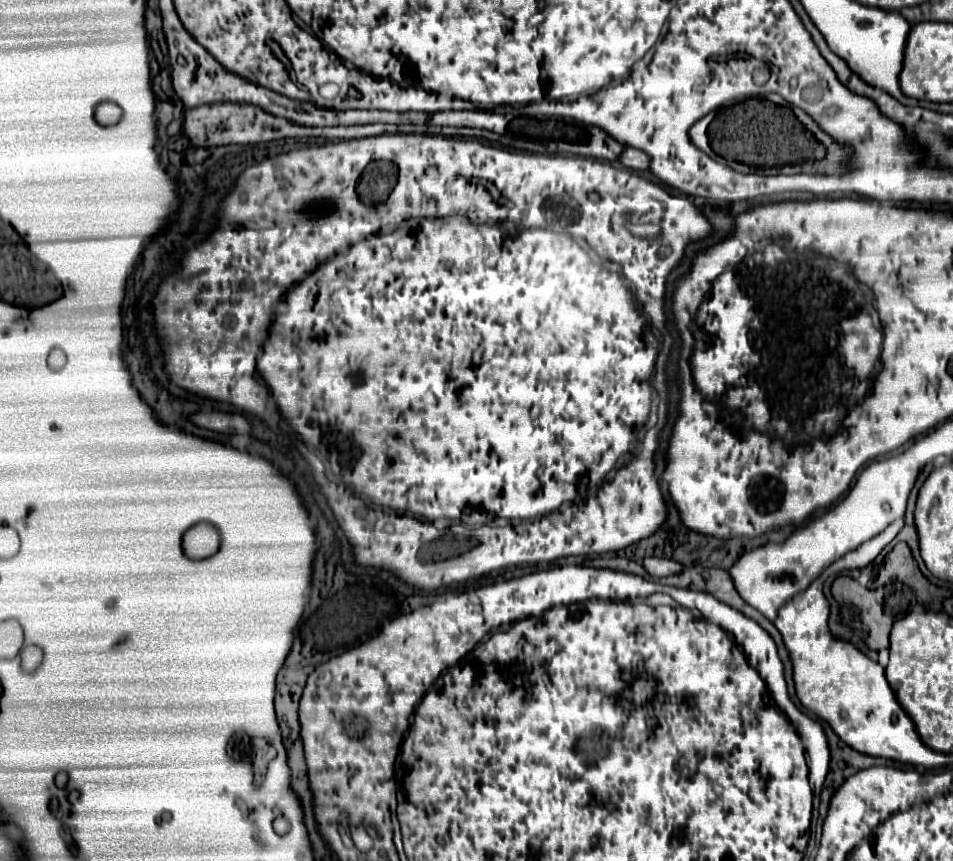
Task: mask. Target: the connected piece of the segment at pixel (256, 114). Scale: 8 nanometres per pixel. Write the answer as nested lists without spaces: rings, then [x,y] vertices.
[[[217,102],[217,104],[205,104],[205,106],[189,108],[185,112],[183,128],[195,146],[257,144],[257,142],[271,142],[271,140],[279,140],[279,138],[301,138],[301,136],[323,136],[323,138],[341,138],[341,140],[365,138],[365,126],[333,126],[333,128],[299,126],[295,122],[289,122],[287,118],[267,114],[259,106],[237,104],[237,102]]]

